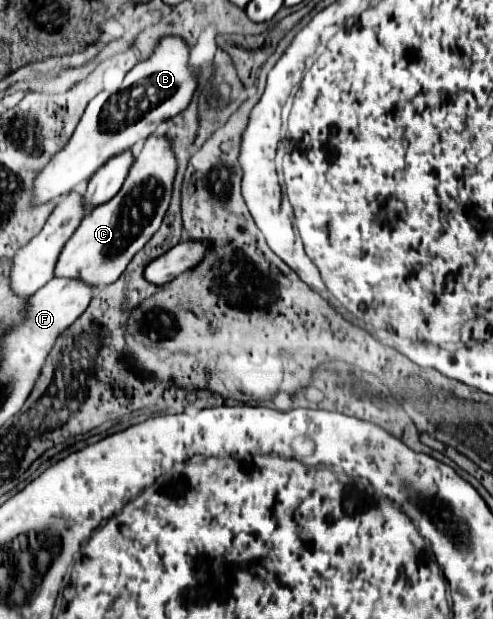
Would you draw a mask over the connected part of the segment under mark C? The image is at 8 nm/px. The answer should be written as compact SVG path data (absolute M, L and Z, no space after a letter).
M163 133L149 137L137 153L121 191L111 201L91 209L65 243L55 265L55 277L81 279L93 289L103 289L105 285L117 281L133 255L143 249L143 245L159 229L171 201L175 169L177 161L169 139Z

